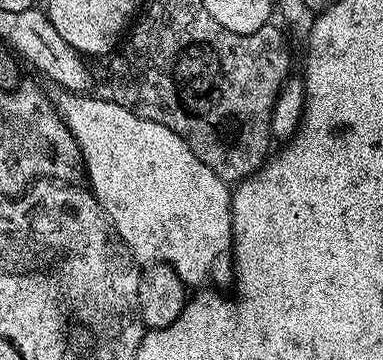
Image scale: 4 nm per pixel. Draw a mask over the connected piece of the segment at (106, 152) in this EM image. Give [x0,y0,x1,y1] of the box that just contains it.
[54,90,232,289]

